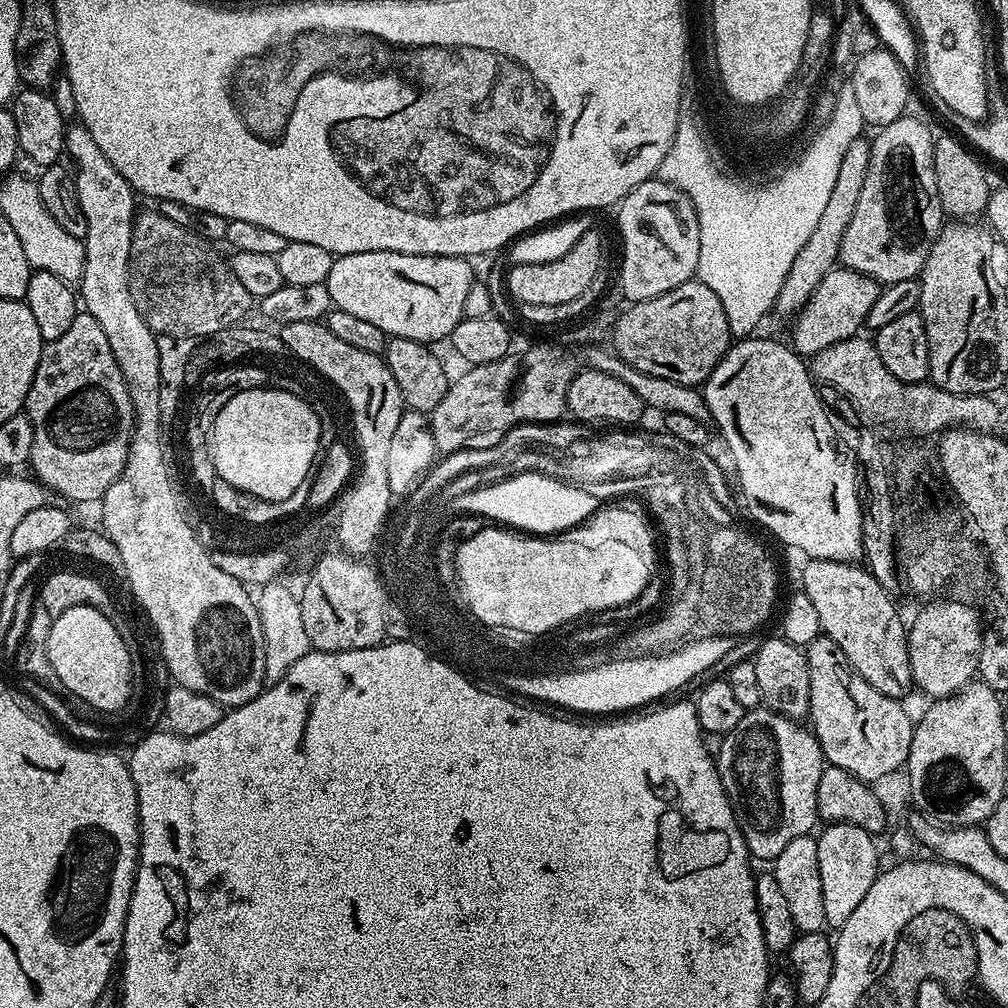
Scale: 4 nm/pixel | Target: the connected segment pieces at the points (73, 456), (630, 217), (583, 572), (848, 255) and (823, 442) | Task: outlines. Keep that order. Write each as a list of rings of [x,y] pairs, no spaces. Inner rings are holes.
[[[77,311],[74,322],[70,322],[70,330],[66,330],[62,338],[54,338],[45,343],[38,358],[34,382],[30,382],[28,396],[24,399],[24,408],[34,426],[30,468],[36,471],[32,471],[35,479],[45,489],[54,490],[68,500],[96,502],[103,498],[118,474],[122,474],[128,460],[134,417],[132,399],[126,390],[122,370],[118,370],[118,362],[114,362],[114,350],[110,350],[106,333],[102,331],[102,326],[98,326],[98,322],[94,322],[89,312]]]
[[[653,178],[630,190],[615,212],[620,240],[624,243],[620,288],[624,291],[625,301],[658,298],[666,294],[666,290],[674,290],[674,286],[682,286],[682,282],[696,276],[700,249],[698,214],[682,190]]]
[[[484,526],[459,543],[460,579],[468,590],[468,600],[472,600],[472,607],[484,616],[484,620],[494,625],[515,625],[516,628],[529,630],[550,628],[553,624],[567,625],[579,616],[639,601],[644,596],[640,591],[641,584],[644,584],[645,578],[652,580],[654,576],[654,572],[644,572],[644,564],[636,552],[616,542],[604,544],[592,552],[576,544],[563,544],[559,538],[519,534],[507,526]]]
[[[905,114],[879,129],[875,135],[870,140],[872,153],[870,166],[866,170],[866,182],[862,182],[862,195],[858,197],[858,206],[854,206],[854,218],[850,218],[846,234],[842,234],[838,260],[843,267],[866,274],[881,286],[887,286],[919,277],[946,217],[938,198],[938,182],[934,182],[934,132],[911,114]]]
[[[740,338],[729,347],[728,353],[714,366],[712,373],[702,385],[704,401],[708,407],[711,423],[720,427],[724,435],[724,444],[732,455],[732,464],[736,467],[736,476],[740,479],[740,488],[744,496],[753,504],[752,512],[756,520],[768,532],[773,532],[784,544],[805,552],[808,560],[837,560],[838,562],[860,562],[864,560],[862,546],[862,510],[858,506],[858,486],[856,485],[856,463],[852,453],[841,444],[828,416],[826,404],[820,401],[816,393],[817,385],[809,365],[787,343],[779,344],[776,340],[756,340],[757,338]]]

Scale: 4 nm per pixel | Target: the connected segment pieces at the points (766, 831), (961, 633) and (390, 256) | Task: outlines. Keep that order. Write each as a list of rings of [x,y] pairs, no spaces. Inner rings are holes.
[[[763,706],[745,711],[742,722],[738,722],[738,726],[734,726],[734,730],[723,738],[722,750],[715,757],[716,769],[722,778],[728,801],[732,803],[732,812],[744,836],[748,855],[757,861],[775,861],[789,842],[794,842],[794,838],[799,836],[809,835],[813,831],[812,827],[818,824],[816,799],[818,780],[822,778],[822,770],[826,766],[824,752],[815,735],[803,723]]]
[[[940,598],[925,604],[907,629],[911,676],[918,690],[940,699],[959,692],[977,675],[984,624],[967,601]]]
[[[359,252],[333,259],[328,275],[328,289],[333,305],[346,314],[355,314],[384,331],[385,337],[417,340],[431,345],[432,340],[447,341],[458,322],[465,319],[466,293],[470,290],[474,273],[471,259],[463,256],[415,256],[401,252]]]

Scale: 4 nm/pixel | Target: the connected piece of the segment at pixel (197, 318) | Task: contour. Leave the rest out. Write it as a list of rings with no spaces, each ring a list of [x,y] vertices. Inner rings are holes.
[[[160,212],[136,213],[128,259],[130,298],[134,298],[138,314],[157,336],[213,337],[231,329],[231,324],[254,308],[250,290],[238,282],[225,261],[220,261],[212,249],[215,247],[189,228]]]

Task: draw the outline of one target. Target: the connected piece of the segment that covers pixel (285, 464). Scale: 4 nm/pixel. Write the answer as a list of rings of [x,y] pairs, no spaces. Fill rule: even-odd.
[[[278,388],[237,391],[222,406],[210,435],[210,463],[216,467],[215,475],[238,490],[268,500],[289,498],[304,480],[309,479],[320,451],[320,418],[315,407],[305,397]]]

